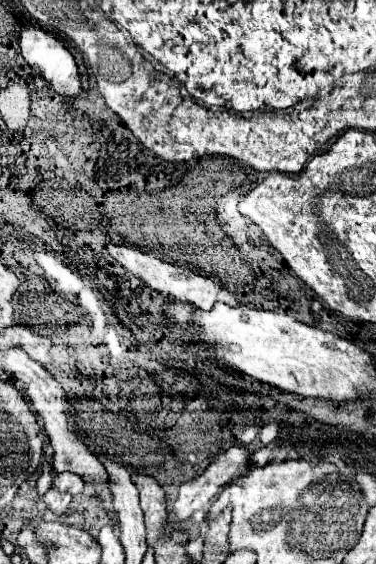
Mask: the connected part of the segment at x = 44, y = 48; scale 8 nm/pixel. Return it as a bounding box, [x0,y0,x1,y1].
[18,27,82,97]

